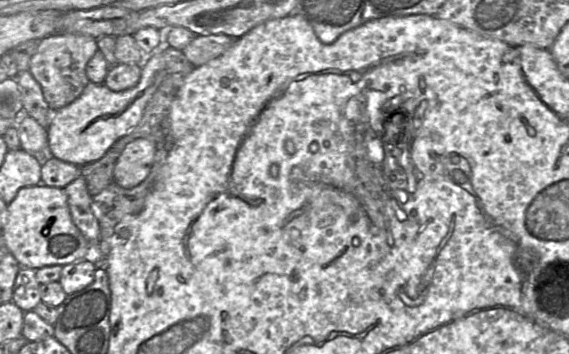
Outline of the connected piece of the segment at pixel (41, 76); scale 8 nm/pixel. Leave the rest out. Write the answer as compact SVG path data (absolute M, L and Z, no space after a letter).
M57 32L38 41L29 71L41 86L43 96L53 113L73 102L89 85L86 65L97 50L97 40L90 35Z

